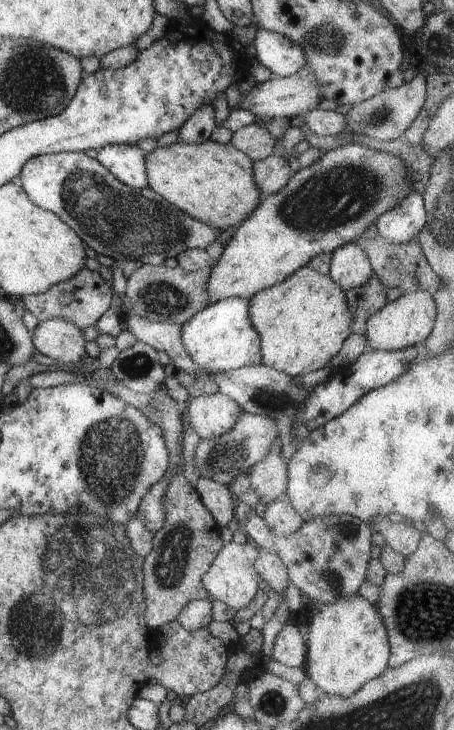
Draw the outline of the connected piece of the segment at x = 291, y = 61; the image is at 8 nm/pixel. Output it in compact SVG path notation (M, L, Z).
M257 29L252 45L258 52L259 64L270 70L272 76L288 77L306 66L306 54L302 54L300 45L278 32Z

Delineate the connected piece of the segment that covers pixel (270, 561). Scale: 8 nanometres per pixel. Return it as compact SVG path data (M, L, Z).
M264 548L259 550L254 569L260 574L265 588L272 589L279 595L284 594L291 584L282 560L276 554L264 550Z

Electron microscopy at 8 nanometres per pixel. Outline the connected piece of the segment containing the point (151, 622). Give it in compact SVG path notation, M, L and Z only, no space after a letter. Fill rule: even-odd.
M183 470L172 477L166 488L164 511L164 525L153 535L151 552L143 564L145 625L154 630L177 619L190 600L210 599L202 578L225 546L220 528L202 504L196 488L186 480Z

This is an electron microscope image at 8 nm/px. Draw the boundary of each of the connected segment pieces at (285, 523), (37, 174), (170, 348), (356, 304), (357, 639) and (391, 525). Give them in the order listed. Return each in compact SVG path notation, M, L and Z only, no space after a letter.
M280 499L266 506L262 518L266 527L276 536L288 536L296 532L305 521L289 501Z
M64 151L30 158L19 175L22 188L36 206L53 212L62 222L75 230L90 248L99 254L110 256L116 264L127 260L162 265L167 258L176 258L185 250L205 249L221 233L218 229L187 215L149 186L138 190L124 184L114 176L114 173L102 166L98 159L93 159L84 152Z
M128 313L123 322L124 328L132 332L138 341L153 346L157 351L165 351L174 362L175 373L204 371L186 352L181 339L181 326L149 321L138 313Z
M372 274L367 284L345 291L346 303L352 314L351 333L366 335L368 318L388 304L387 290L388 286L384 286L382 280L376 274Z
M360 593L351 594L348 597L338 597L336 600L316 606L316 614L312 616L307 625L308 640L306 646L305 672L328 695L340 695L349 697L362 685L377 676L380 676L388 668L390 658L390 643L387 630L381 614L377 611L377 605L370 603Z
M377 516L371 524L373 532L383 534L384 540L390 548L399 552L403 557L410 556L418 550L421 533L417 531L412 523L404 519L386 516Z

